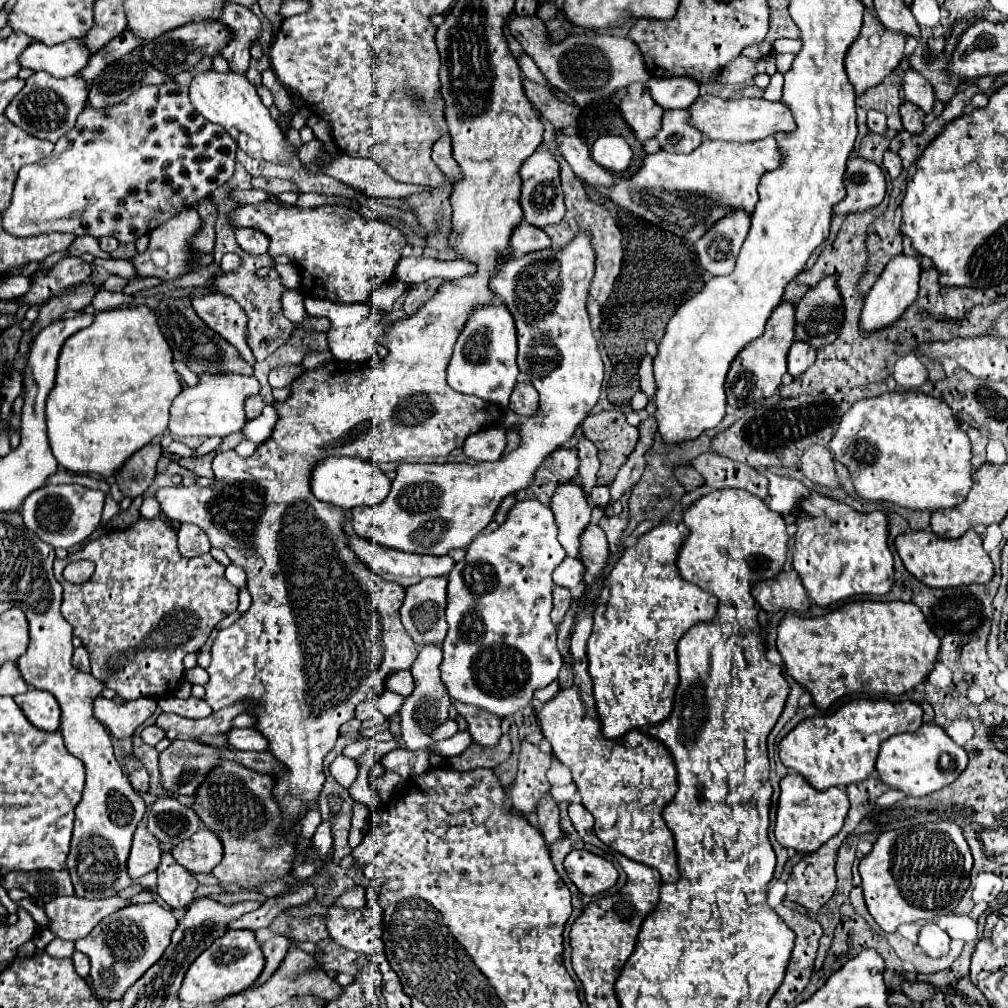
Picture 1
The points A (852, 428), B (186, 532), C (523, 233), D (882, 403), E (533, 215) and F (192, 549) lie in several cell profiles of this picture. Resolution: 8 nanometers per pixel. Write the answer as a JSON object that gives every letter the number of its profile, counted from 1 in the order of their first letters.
{"A":1,"B":2,"C":3,"D":1,"E":4,"F":2}

